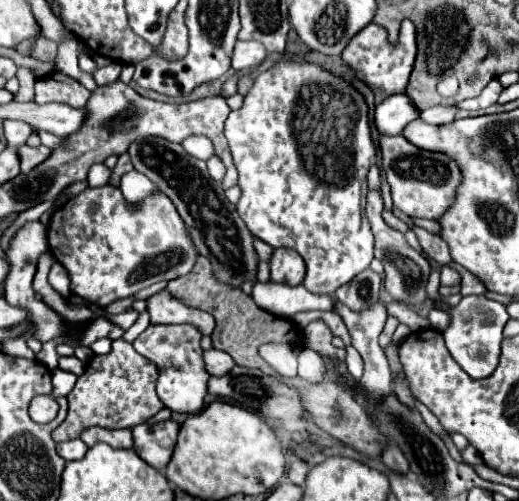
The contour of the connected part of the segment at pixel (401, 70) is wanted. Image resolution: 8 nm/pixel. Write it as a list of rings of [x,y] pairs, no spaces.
[[[409,20],[401,22],[401,34],[399,34],[399,44],[391,46],[387,42],[387,30],[379,24],[369,24],[365,26],[357,36],[351,38],[347,48],[343,50],[341,58],[355,70],[357,78],[365,80],[373,90],[381,88],[389,94],[395,92],[405,92],[405,86],[409,82],[409,74],[413,70],[413,62],[417,56],[417,40],[415,40],[415,26]]]

